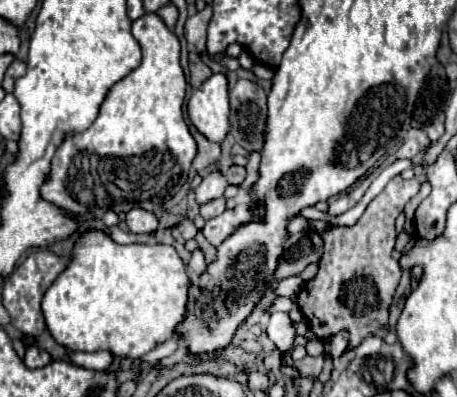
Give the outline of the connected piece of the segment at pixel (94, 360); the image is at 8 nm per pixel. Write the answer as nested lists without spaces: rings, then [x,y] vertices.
[[[93,351],[93,353],[71,353],[71,361],[95,371],[103,371],[113,363],[113,355],[109,351]]]

